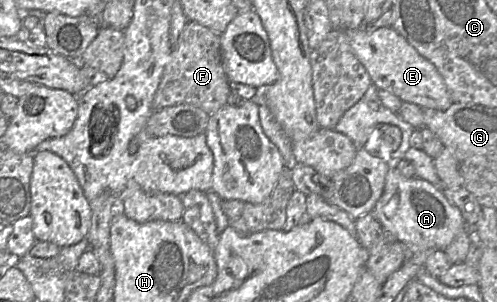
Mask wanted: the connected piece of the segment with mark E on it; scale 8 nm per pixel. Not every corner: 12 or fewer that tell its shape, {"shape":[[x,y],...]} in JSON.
{"shape":[[392,27],[345,32],[378,89],[423,109],[453,104],[435,65]]}

